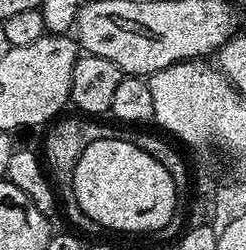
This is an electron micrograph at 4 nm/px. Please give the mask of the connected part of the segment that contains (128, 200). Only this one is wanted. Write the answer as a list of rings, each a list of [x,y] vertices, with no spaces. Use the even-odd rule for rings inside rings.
[[[106,137],[103,141],[95,141],[83,149],[83,157],[75,165],[73,174],[75,201],[79,201],[79,209],[90,224],[98,223],[109,231],[153,231],[160,233],[164,227],[174,222],[173,214],[177,211],[179,192],[166,164],[155,161],[151,153],[143,153],[132,138],[113,139]]]

